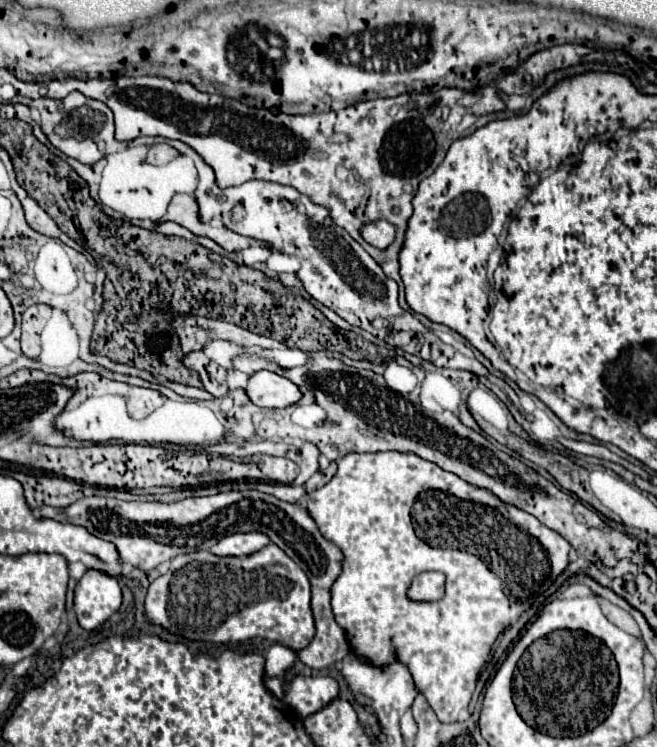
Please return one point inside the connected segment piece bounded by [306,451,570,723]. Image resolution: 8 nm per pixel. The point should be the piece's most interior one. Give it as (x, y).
(393, 515)

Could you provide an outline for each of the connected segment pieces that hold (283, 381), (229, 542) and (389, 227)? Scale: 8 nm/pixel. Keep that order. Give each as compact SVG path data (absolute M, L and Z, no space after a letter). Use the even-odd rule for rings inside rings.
M272 371L254 373L246 393L260 407L290 407L302 399L298 385Z
M234 533L220 539L210 551L216 555L250 555L252 551L260 551L260 547L268 545L270 539L264 533Z
M380 221L380 223L370 223L368 227L364 227L364 231L362 231L362 237L370 243L370 245L374 245L374 247L378 247L378 249L386 249L392 241L394 241L394 237L396 237L396 227L392 225L392 223L388 223L388 221Z

